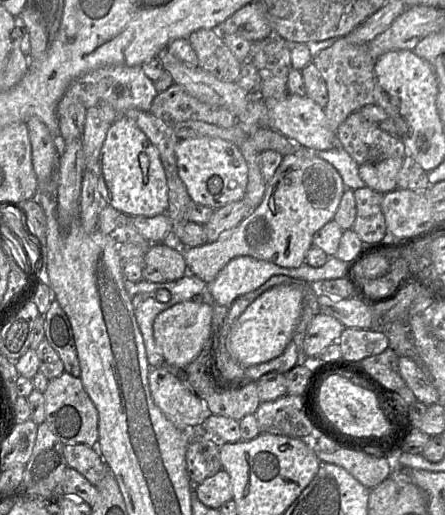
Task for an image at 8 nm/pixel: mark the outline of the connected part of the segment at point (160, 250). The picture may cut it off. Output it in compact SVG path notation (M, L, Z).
M153 243L143 257L143 265L160 272L165 281L175 281L188 273L180 245Z

